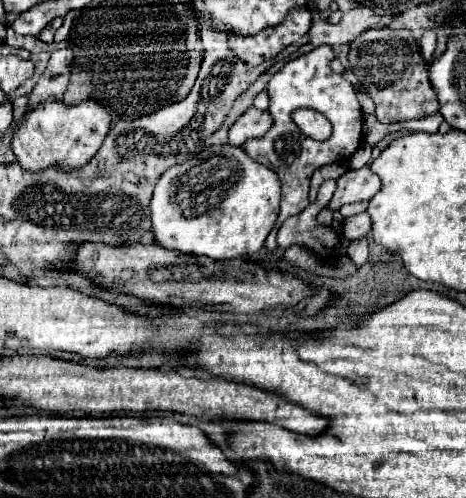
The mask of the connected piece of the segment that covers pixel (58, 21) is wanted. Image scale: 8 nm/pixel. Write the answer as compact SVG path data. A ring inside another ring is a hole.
M56 17L53 19L53 21L39 33L39 39L45 41L45 43L51 43L51 41L53 41L53 33L63 24L63 21L63 17Z

